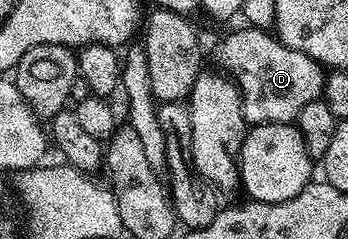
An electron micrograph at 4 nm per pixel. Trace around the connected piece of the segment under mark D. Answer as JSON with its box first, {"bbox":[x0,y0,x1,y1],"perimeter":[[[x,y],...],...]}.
{"bbox":[218,27,325,126],"perimeter":[[[253,27],[241,28],[223,39],[218,57],[222,60],[221,68],[231,78],[239,79],[246,73],[244,112],[247,122],[251,126],[297,122],[302,108],[322,96],[325,81],[323,66],[304,55],[304,51],[285,45],[273,32]]]}

